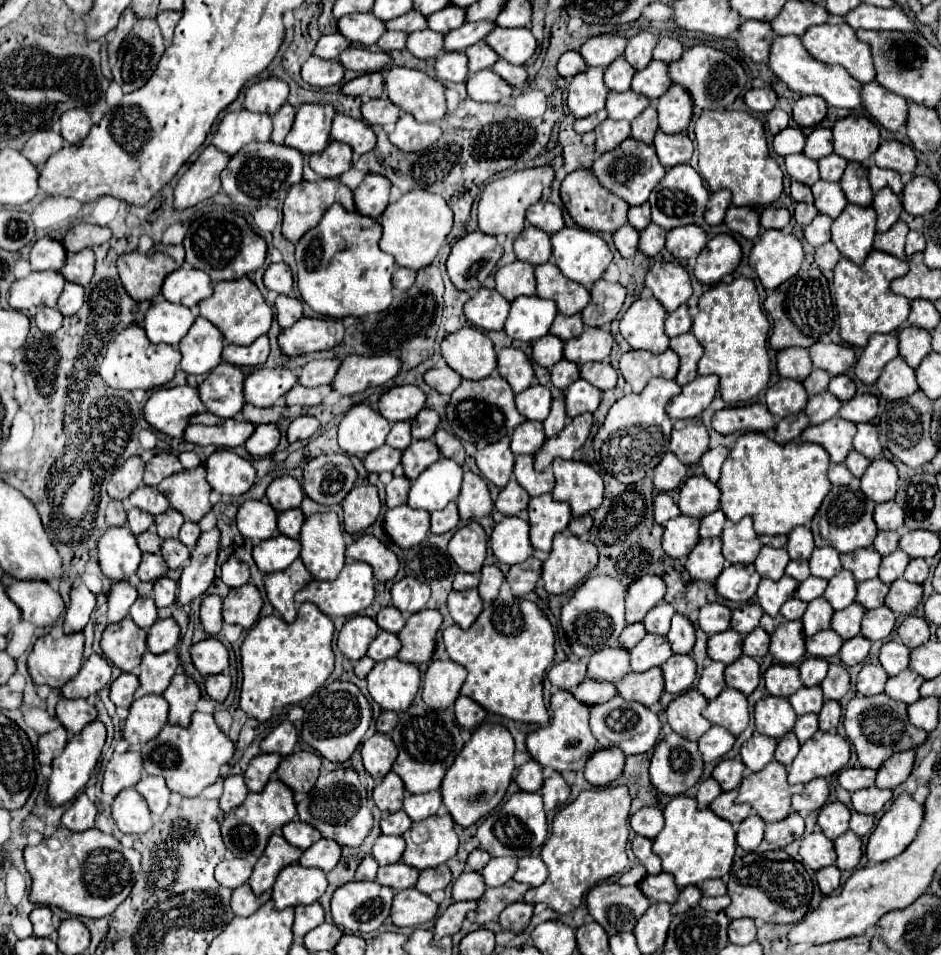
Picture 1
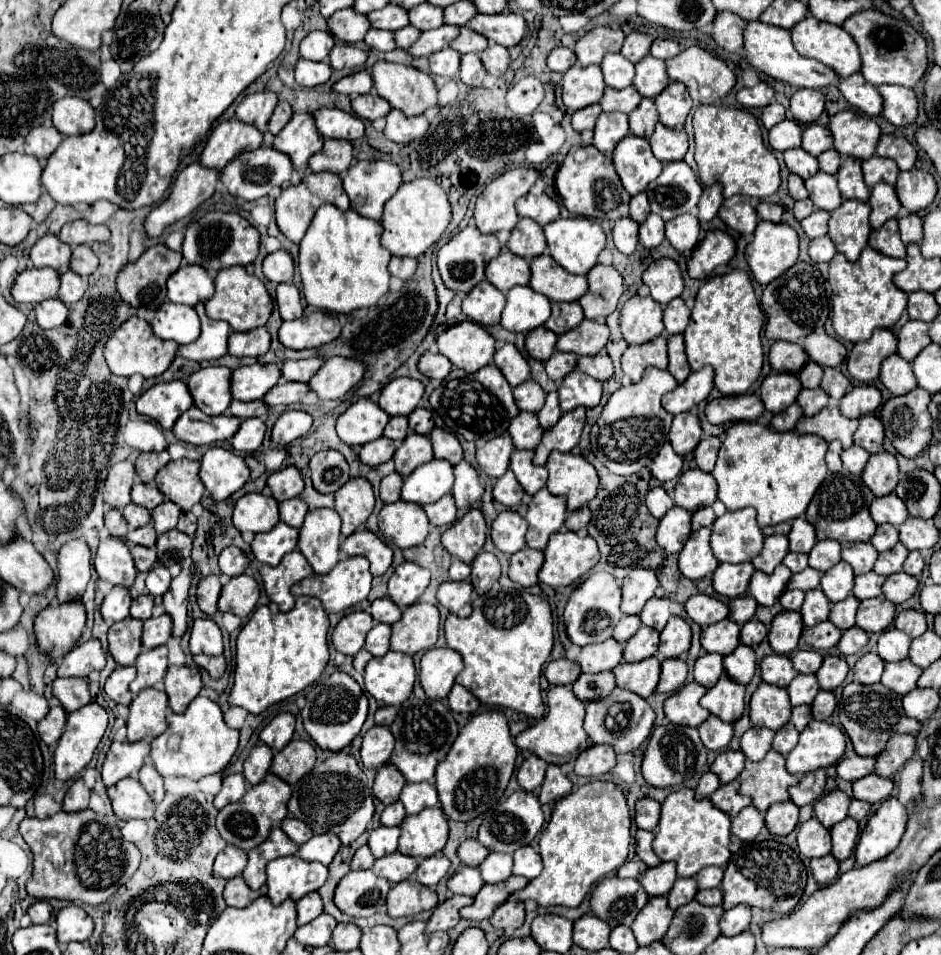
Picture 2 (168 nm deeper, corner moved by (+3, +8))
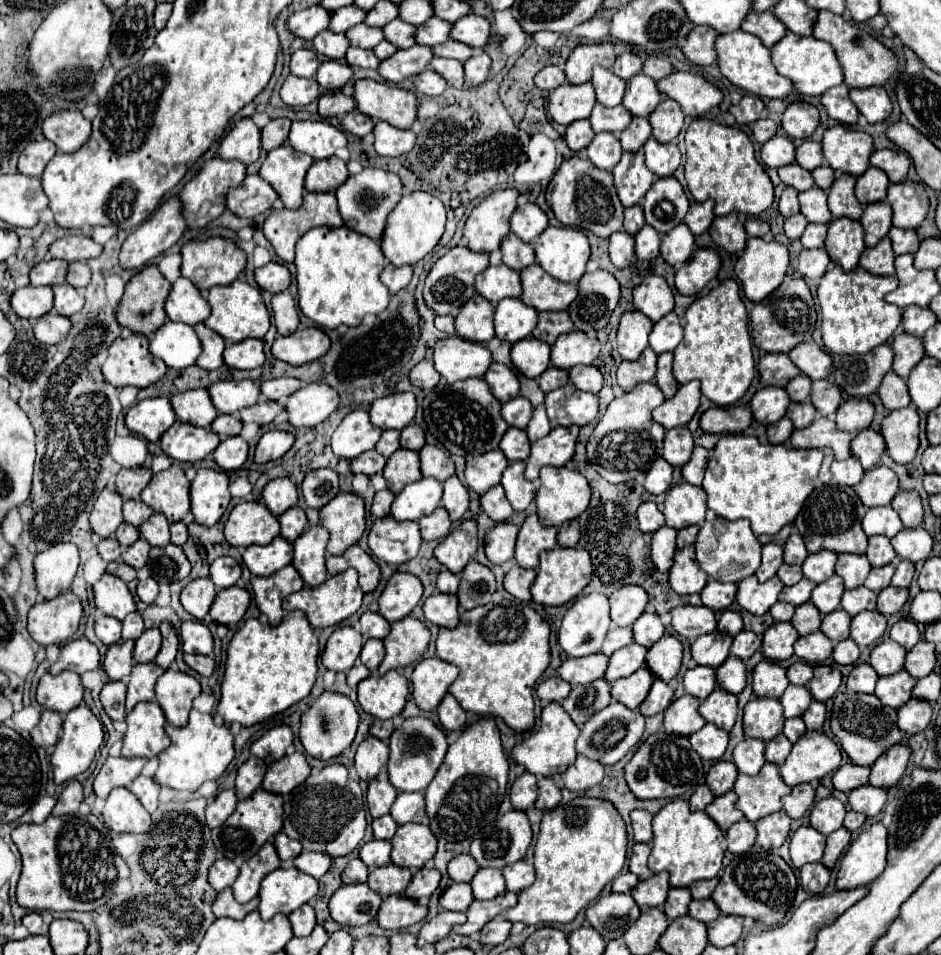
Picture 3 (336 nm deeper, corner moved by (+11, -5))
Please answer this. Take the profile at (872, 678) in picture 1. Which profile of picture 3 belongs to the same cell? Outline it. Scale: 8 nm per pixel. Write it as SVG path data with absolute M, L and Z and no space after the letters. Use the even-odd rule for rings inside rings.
M855 664L851 674L847 676L847 690L849 692L861 692L861 694L873 694L877 672L869 664Z

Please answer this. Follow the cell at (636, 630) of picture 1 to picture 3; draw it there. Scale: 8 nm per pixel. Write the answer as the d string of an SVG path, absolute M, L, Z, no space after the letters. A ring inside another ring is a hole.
M611 628L605 642L603 642L603 652L607 656L611 656L615 650L627 646L633 642L633 634L631 634L631 628Z

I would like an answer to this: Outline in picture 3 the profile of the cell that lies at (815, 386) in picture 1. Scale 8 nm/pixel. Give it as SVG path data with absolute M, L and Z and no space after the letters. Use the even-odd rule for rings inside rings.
M801 374L801 376L793 378L787 384L785 390L787 390L787 394L791 396L793 402L805 402L809 398L809 394L811 394L811 380L805 374Z

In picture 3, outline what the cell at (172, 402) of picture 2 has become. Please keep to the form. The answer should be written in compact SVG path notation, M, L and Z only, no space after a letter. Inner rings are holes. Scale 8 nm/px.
M165 396L141 400L125 416L127 428L135 434L145 436L149 442L157 442L175 420L175 410Z

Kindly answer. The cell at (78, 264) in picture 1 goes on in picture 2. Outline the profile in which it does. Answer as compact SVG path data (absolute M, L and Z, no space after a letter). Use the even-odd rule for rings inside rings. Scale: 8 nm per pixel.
M79 245L73 249L71 257L71 271L75 271L81 277L89 277L97 269L97 257L91 251L89 245Z

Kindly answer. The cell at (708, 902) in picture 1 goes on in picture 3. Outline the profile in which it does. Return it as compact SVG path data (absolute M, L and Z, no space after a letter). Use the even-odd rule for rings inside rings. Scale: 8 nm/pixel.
M709 898L709 900L693 900L693 902L689 904L689 916L693 916L693 918L699 920L699 922L709 924L709 922L713 922L719 914L721 914L721 912L719 912L717 904L715 904L711 898Z

